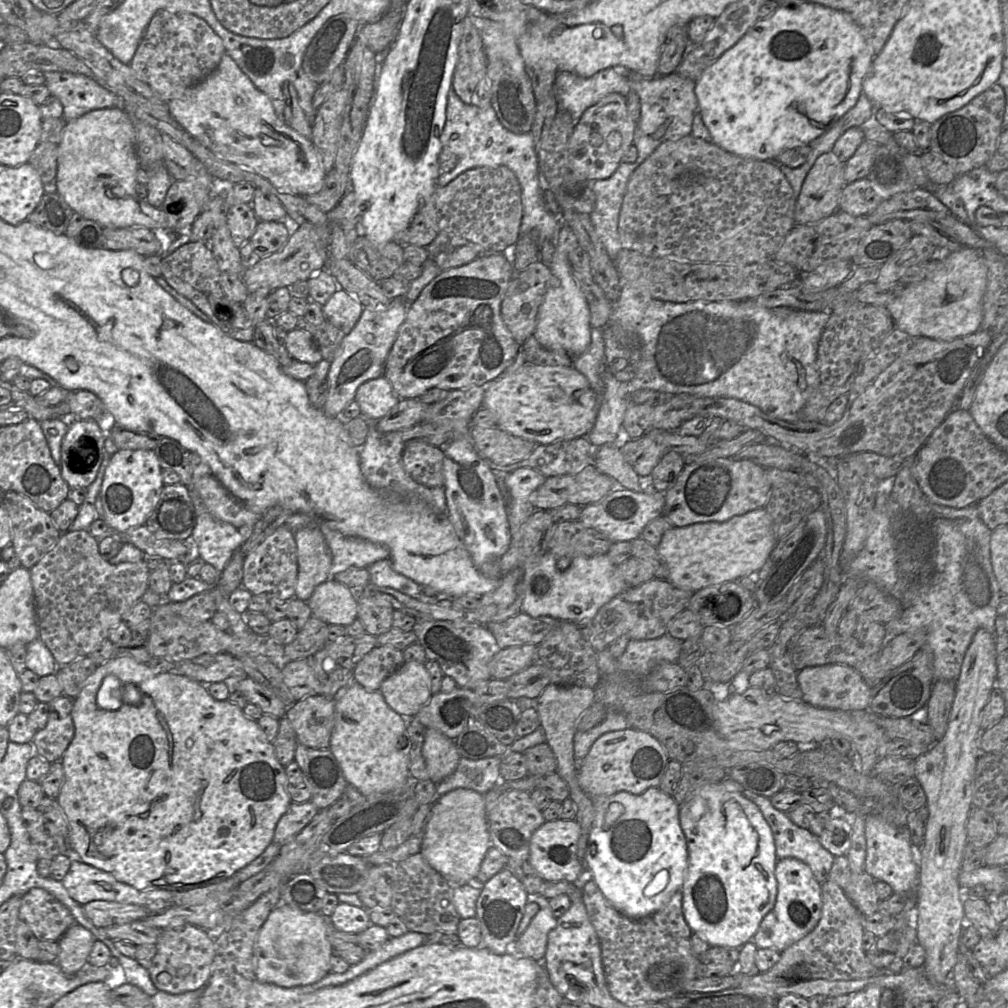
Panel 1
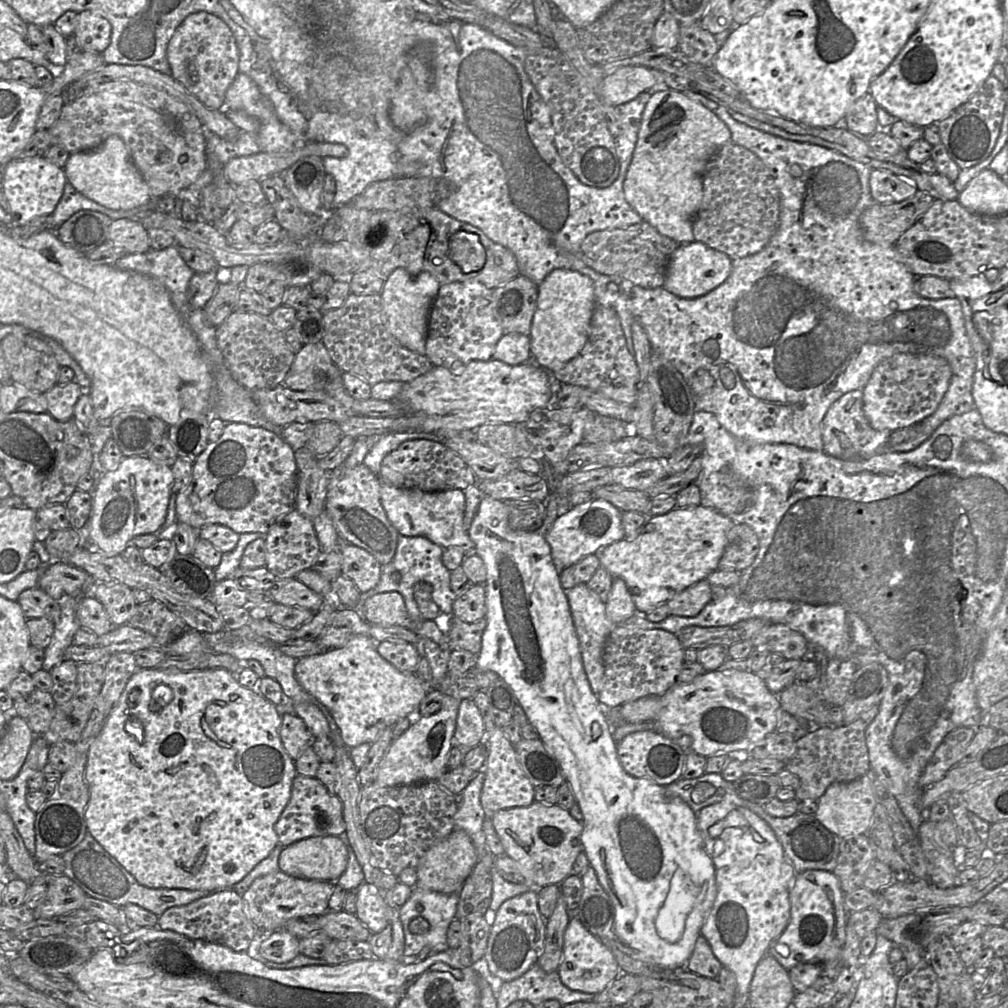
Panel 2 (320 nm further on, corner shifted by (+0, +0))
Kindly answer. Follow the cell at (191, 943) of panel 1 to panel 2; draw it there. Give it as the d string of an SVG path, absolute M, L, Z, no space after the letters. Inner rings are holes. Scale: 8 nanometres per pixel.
M232 889L211 892L186 905L174 906L158 916L157 927L172 930L191 939L200 939L244 952L256 936L256 929L247 916L245 902Z

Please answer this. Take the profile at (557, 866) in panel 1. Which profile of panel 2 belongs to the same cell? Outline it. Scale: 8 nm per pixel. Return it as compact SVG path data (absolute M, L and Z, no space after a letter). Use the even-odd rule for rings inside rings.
M534 801L527 807L513 807L489 815L505 854L521 867L528 882L542 888L561 884L572 874L574 862L582 851L580 836L583 824L558 804L546 805Z

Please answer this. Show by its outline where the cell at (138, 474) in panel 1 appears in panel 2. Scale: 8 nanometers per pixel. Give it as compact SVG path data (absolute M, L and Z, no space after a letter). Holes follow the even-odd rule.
M148 455L123 458L115 470L103 473L97 481L90 516L91 543L98 551L116 556L122 553L134 536L156 532L165 522L173 483L172 468L154 461Z

